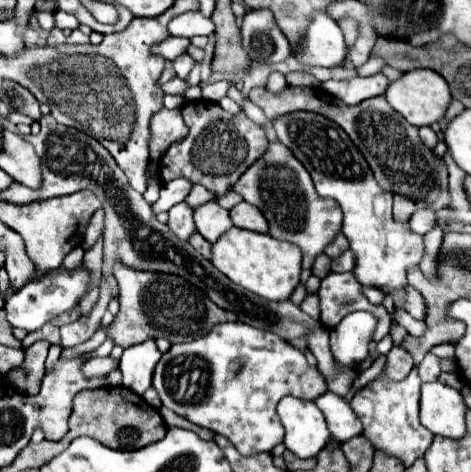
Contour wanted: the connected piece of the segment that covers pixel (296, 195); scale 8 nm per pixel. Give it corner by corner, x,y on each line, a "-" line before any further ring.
271,143
267,153
261,159
257,159
247,169
245,175
241,175
233,191
241,193
247,203
253,203
255,207
261,209
261,213
269,221
271,237
295,243
303,251
303,269
311,269
315,257
321,255
325,247
333,243
333,239
341,231
343,221
341,207
335,201
325,201
323,197
317,197
317,191
313,189
313,181
307,169
281,143

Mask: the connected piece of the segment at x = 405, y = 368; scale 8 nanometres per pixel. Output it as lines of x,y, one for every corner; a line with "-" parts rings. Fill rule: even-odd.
393,347
387,355
387,365
385,365
385,373
393,379
393,381
401,381
409,375
409,371
413,369
413,357
409,355
409,351
405,351
403,347

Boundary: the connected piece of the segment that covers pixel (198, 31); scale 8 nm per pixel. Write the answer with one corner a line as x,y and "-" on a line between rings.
187,11
179,17
175,17
169,23
169,33
175,37
195,37
195,35
211,35
215,31
215,23
211,17
205,17
199,11

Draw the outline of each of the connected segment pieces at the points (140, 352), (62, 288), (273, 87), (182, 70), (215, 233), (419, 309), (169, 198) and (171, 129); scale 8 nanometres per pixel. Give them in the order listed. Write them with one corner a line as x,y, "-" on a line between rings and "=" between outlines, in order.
153,339
131,345
123,351
119,359
119,369
123,373
123,387
143,395
151,387
151,377
157,361
161,359
161,351
157,349
=
85,263
81,267
75,269
51,269
47,275
43,275
41,279
35,279
31,283
27,283
25,287
21,287
7,303
5,303
5,313
7,313
7,321
11,323
11,327
19,327
25,331
37,331
41,329
45,323
57,319
61,313
73,309
75,305
79,305
79,301
91,291
93,281
91,281
91,271
85,267
=
273,71
273,73
269,75
267,83
265,83
265,89
267,89
269,93
281,93
285,87
287,87
285,77
283,77
281,73
277,73
277,71
=
181,55
181,57
177,57
177,59
173,61
175,73
177,73
177,77
181,77
181,79
185,79
185,77
189,75
189,71
193,69
193,65
195,65
195,59
193,59
191,55
=
209,201
195,209
195,227
209,243
213,243
233,227
233,221
227,209
219,207
217,201
=
405,287
405,291
407,291
407,305
405,305
405,309
409,311
409,315
413,319
425,319
427,303
425,303
423,295
419,291
415,291
413,287
=
183,177
169,181
169,185
161,187
161,197
151,205
153,213
159,215
163,211
169,211
173,205
177,205
177,203
183,201
183,197
189,193
189,189
191,189
191,183
185,181
=
161,109
159,113
155,113
151,119
151,145
149,145
153,163
161,159
161,155
173,141
179,141
181,137
185,137
185,133
187,129
183,123
181,109
173,109
173,111

